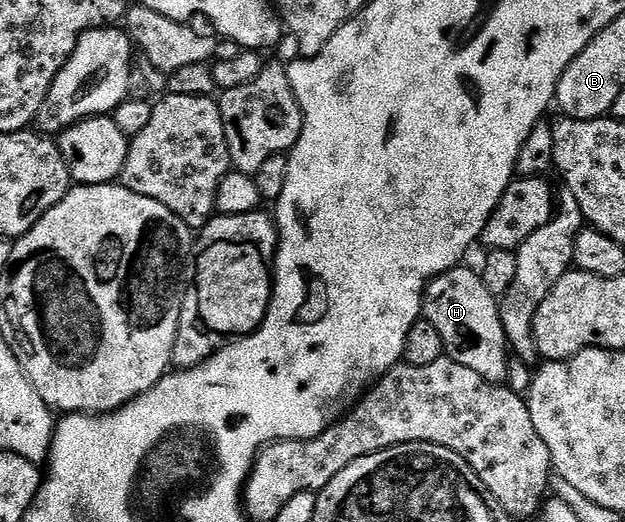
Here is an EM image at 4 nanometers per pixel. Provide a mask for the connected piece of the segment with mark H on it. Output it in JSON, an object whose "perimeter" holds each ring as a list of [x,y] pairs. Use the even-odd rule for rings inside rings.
{"perimeter":[[[460,265],[431,280],[423,293],[422,318],[427,319],[429,325],[437,329],[437,333],[441,333],[446,358],[457,361],[457,365],[469,365],[469,369],[473,369],[473,373],[481,373],[485,381],[506,384],[512,360],[509,358],[505,329],[501,325],[499,299],[493,293],[489,293],[489,289],[485,289],[485,281],[478,270],[470,271],[467,265]]]}

